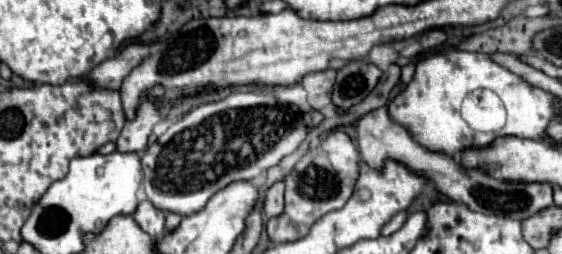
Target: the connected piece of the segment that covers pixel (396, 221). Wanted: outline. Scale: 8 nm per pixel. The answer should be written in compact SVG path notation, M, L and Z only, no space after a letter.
M399 212L399 216L393 216L385 226L383 226L383 236L389 236L389 234L393 234L393 232L397 232L403 224L405 224L405 220L409 218L409 214L407 212Z

